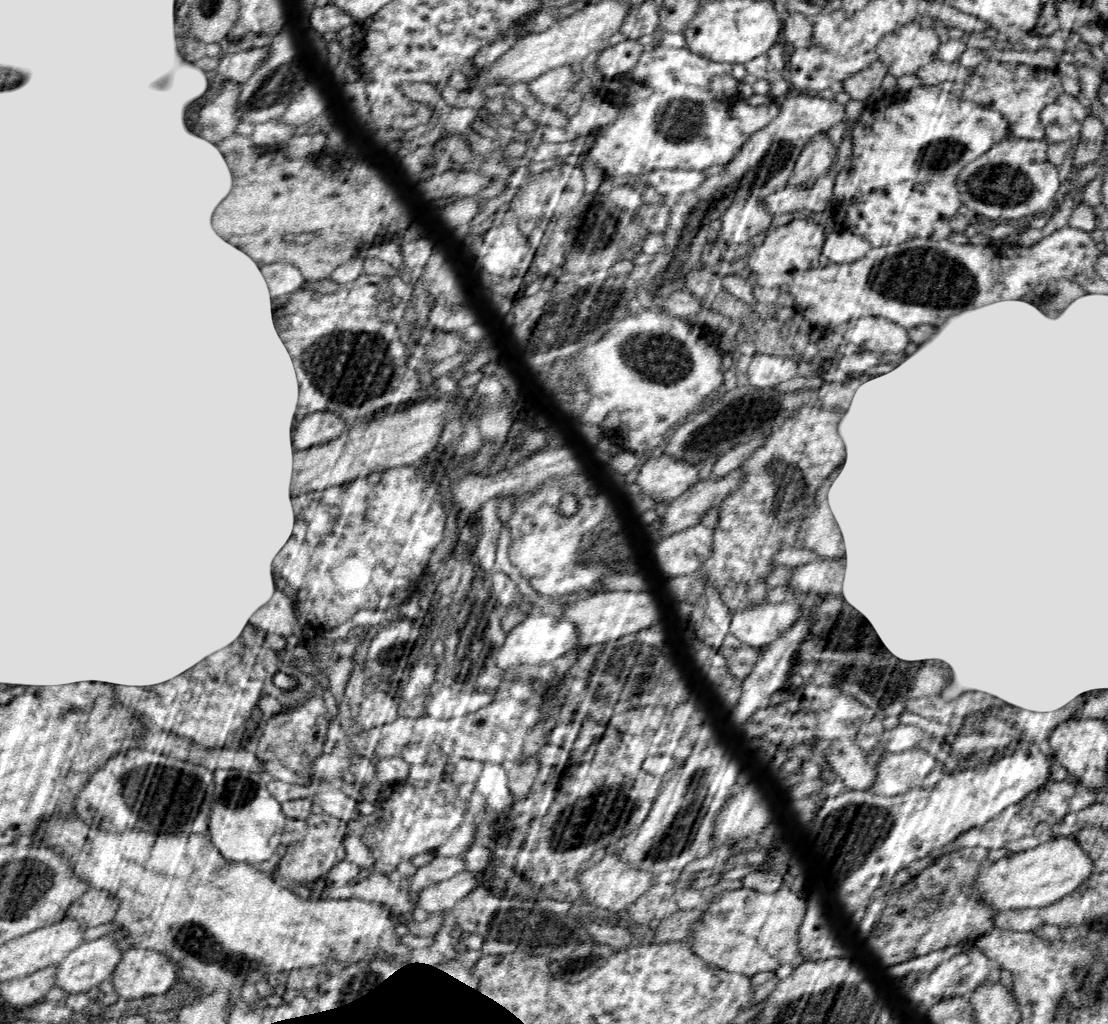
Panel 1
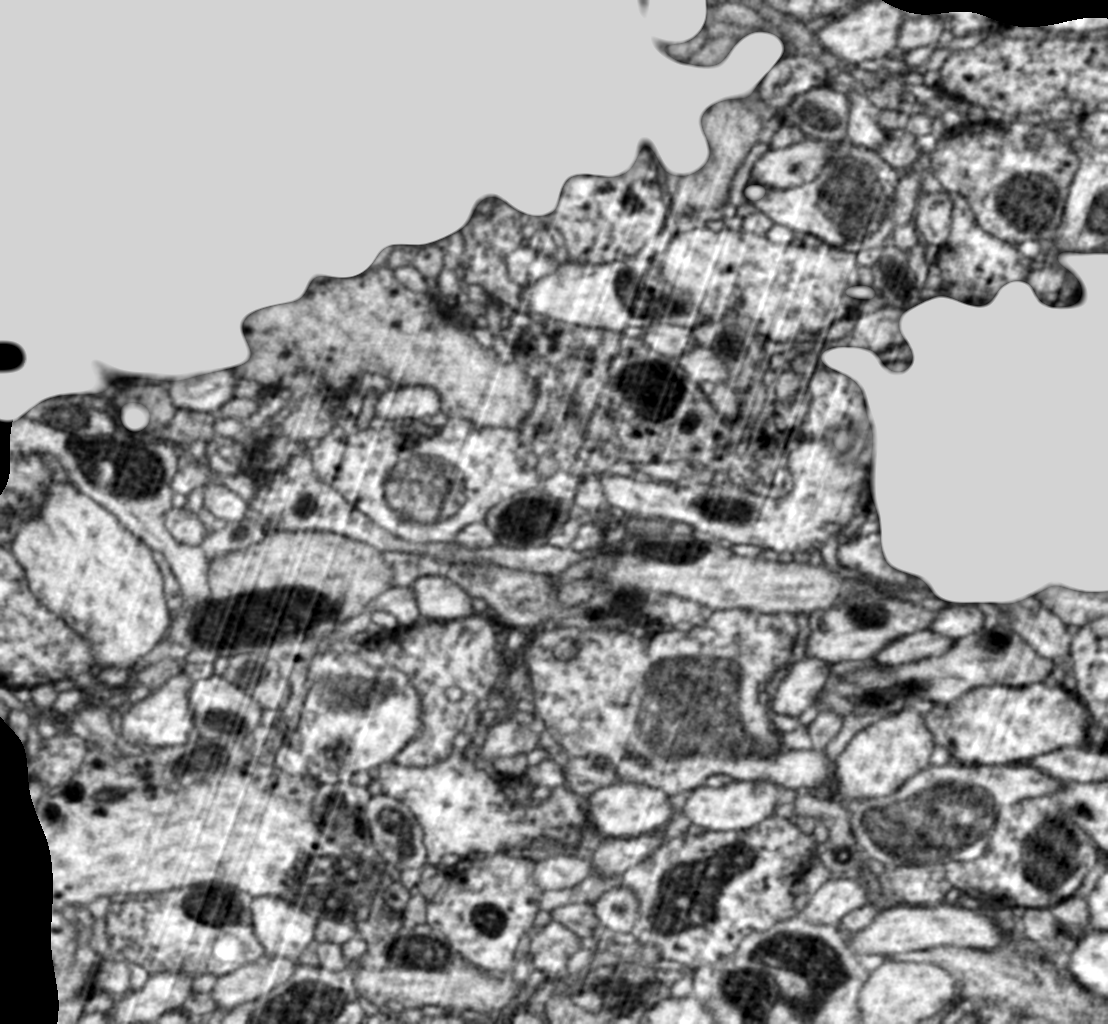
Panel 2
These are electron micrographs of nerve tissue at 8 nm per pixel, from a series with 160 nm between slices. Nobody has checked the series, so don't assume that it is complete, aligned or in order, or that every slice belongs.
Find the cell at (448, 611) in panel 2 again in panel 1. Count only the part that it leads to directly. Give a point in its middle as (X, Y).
(315, 430)

